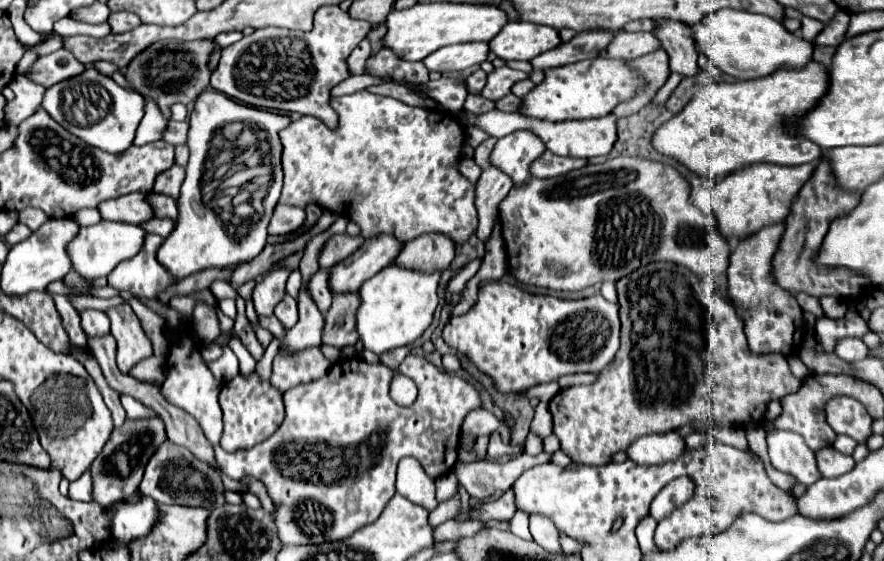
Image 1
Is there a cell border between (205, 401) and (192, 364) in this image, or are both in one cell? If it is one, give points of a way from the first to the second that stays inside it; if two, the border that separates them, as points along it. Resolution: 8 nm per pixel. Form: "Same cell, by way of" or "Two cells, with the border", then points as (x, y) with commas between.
Same cell, by way of (204, 390)

